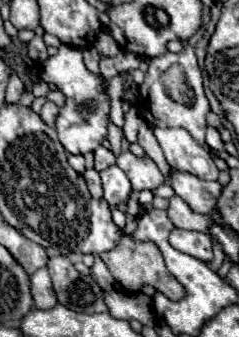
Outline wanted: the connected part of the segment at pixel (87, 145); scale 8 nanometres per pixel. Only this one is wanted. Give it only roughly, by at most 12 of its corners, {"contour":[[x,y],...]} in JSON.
{"contour":[[61,44],[41,78],[65,94],[57,134],[71,154],[107,138],[111,98],[85,68]]}

